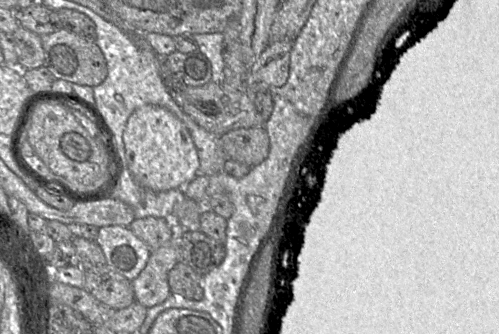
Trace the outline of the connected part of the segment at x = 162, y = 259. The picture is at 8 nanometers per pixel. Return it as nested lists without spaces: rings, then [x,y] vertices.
[[[177,237],[176,242],[171,242],[159,248],[152,249],[145,267],[139,273],[139,275],[131,281],[135,295],[135,300],[138,301],[140,304],[144,305],[146,308],[150,308],[154,305],[162,303],[171,294],[168,283],[168,273],[172,268],[172,266],[179,260],[180,256],[179,256],[179,248],[177,245]]]

